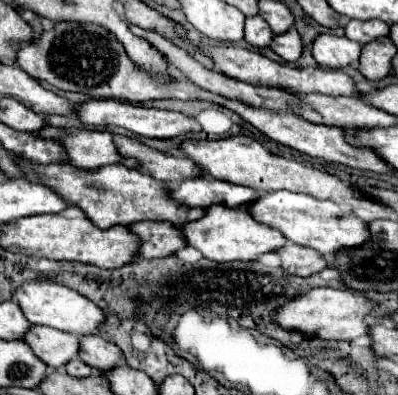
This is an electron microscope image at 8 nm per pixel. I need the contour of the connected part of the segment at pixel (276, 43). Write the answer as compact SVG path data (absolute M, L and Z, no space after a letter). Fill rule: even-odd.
M291 28L289 32L275 36L275 40L271 44L271 50L277 52L285 62L299 60L301 54L303 54L303 42L301 42L299 32L295 28Z

